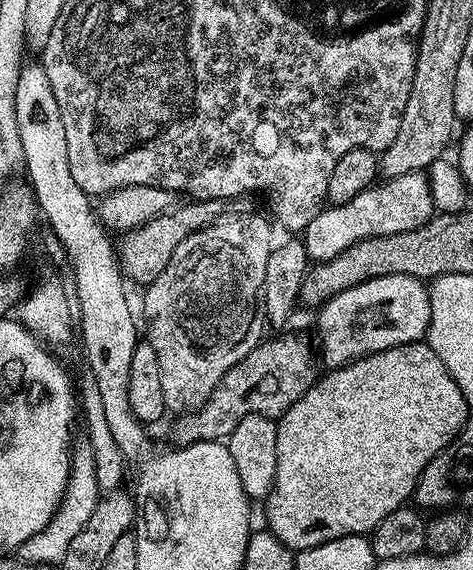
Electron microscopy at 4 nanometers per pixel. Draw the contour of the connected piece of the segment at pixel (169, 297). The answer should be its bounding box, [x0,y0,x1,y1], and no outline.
[143,213,274,415]

